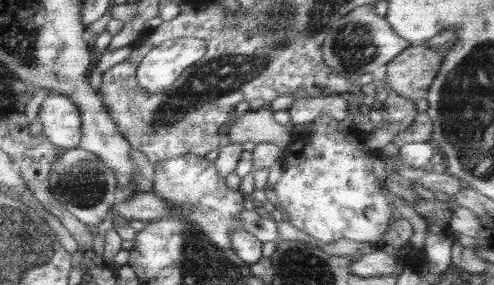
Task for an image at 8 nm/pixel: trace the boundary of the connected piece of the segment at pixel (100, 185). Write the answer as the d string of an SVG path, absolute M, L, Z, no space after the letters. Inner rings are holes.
M76 147L66 149L53 161L49 171L48 181L51 195L81 223L88 226L98 226L107 215L107 210L112 208L119 199L119 191L115 175L107 169L97 155Z

